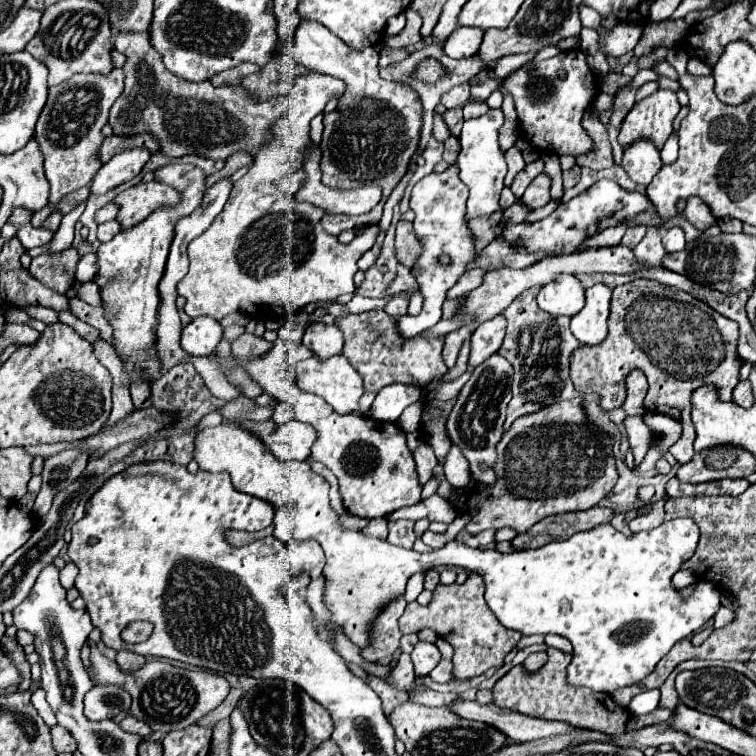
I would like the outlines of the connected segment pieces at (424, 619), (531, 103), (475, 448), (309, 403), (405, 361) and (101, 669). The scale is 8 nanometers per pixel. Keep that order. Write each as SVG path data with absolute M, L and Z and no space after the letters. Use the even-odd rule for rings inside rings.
M469 573L463 585L443 585L439 583L433 591L429 605L419 605L417 601L409 603L405 613L399 619L401 633L417 633L421 629L433 629L455 649L453 655L453 679L473 679L483 675L491 667L501 667L505 655L517 645L519 633L505 629L497 617L491 613L483 599L483 579L477 573Z
M581 49L563 51L557 57L541 63L527 63L517 71L513 71L503 81L503 85L515 101L519 125L523 129L523 135L533 147L541 151L549 151L557 155L573 155L573 157L585 155L593 149L593 139L583 129L581 121L587 107L595 101L599 87L597 87L597 75L587 65L587 55ZM561 69L567 73L565 79L557 75Z
M499 353L491 355L487 361L483 361L473 369L469 381L461 389L447 419L447 431L451 441L459 445L463 455L469 459L473 477L487 485L495 483L495 473L493 473L493 465L497 459L495 445L503 435L505 409L511 399L511 377L513 377L511 363Z
M231 355L229 361L243 369L255 383L259 383L265 393L279 401L291 403L297 421L311 423L317 429L319 439L311 449L311 459L327 465L339 479L339 491L347 513L359 517L387 517L399 507L421 501L423 487L419 483L413 455L405 445L407 433L399 429L397 423L379 423L375 419L363 417L361 413L339 415L321 397L303 393L293 373L291 355L261 355L249 361Z
M367 311L367 313L359 313L359 315L347 315L337 319L339 329L345 335L345 345L343 345L343 355L349 359L349 363L353 365L353 369L363 377L363 387L365 391L373 391L377 393L379 389L383 389L385 385L391 383L405 383L405 385L427 385L433 379L443 379L443 375L449 371L447 365L443 363L441 351L443 351L443 337L401 337L395 329L395 317L389 317L385 311Z
M96 645L91 647L89 657L95 685L117 685L117 687L123 687L127 693L131 693L135 701L133 717L147 723L153 731L169 733L173 729L185 729L191 723L197 723L201 717L205 717L209 711L221 705L231 689L229 681L221 675L209 673L209 671L175 667L165 661L147 661L143 667L135 671L123 671L115 661L109 661L107 657L103 657L97 651ZM151 685L153 685L153 693L151 693Z

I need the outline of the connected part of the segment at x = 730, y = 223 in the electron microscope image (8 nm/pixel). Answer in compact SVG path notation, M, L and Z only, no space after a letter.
M724 217L718 224L724 233L740 233L743 230L743 222L735 218Z

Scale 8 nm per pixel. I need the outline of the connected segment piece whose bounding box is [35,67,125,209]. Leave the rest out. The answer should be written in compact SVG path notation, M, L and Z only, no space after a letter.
M113 69L107 75L99 75L99 73L75 73L75 77L63 81L63 85L55 85L49 87L49 97L47 97L47 105L43 107L43 113L37 121L35 127L35 139L41 145L41 153L45 157L45 171L47 171L47 181L51 185L49 189L49 207L55 209L59 205L59 201L63 197L67 197L69 193L85 187L91 177L95 175L95 171L101 167L101 163L95 159L95 153L103 141L103 125L107 123L109 117L109 109L111 105L117 101L117 97L123 91L123 71L121 69Z

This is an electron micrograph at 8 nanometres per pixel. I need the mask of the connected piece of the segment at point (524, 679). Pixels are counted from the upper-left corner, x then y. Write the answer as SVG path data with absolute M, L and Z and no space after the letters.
M547 649L549 661L535 673L525 671L523 665L515 665L507 675L503 675L493 687L493 703L499 707L507 707L519 711L523 715L549 719L549 721L565 721L575 727L597 729L603 733L625 733L631 713L617 705L607 693L593 693L589 689L569 689L565 683L565 669L569 665L569 655L559 649Z

